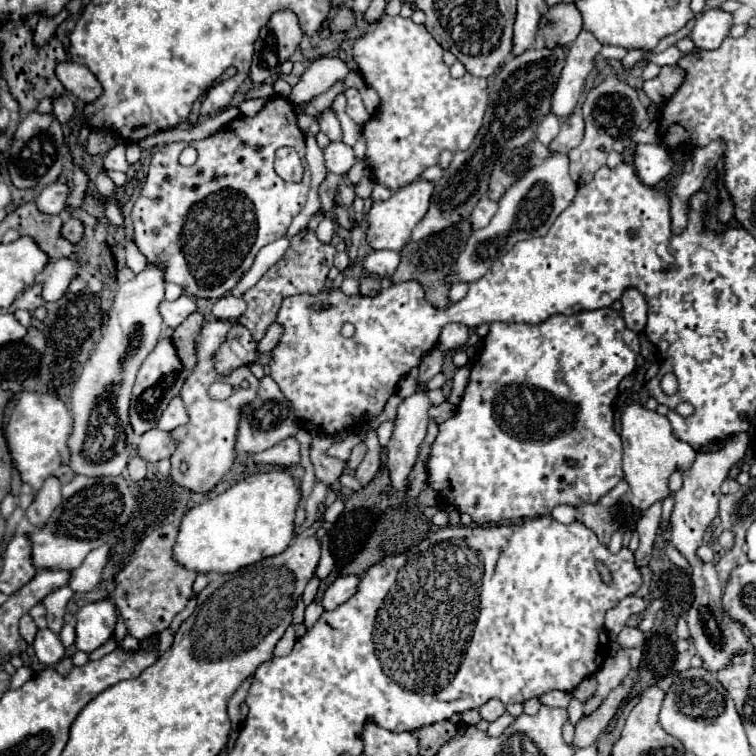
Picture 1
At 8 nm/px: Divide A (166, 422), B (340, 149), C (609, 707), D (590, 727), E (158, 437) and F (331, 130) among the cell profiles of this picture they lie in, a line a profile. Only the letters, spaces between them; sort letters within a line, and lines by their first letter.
A
B
C D
E
F

